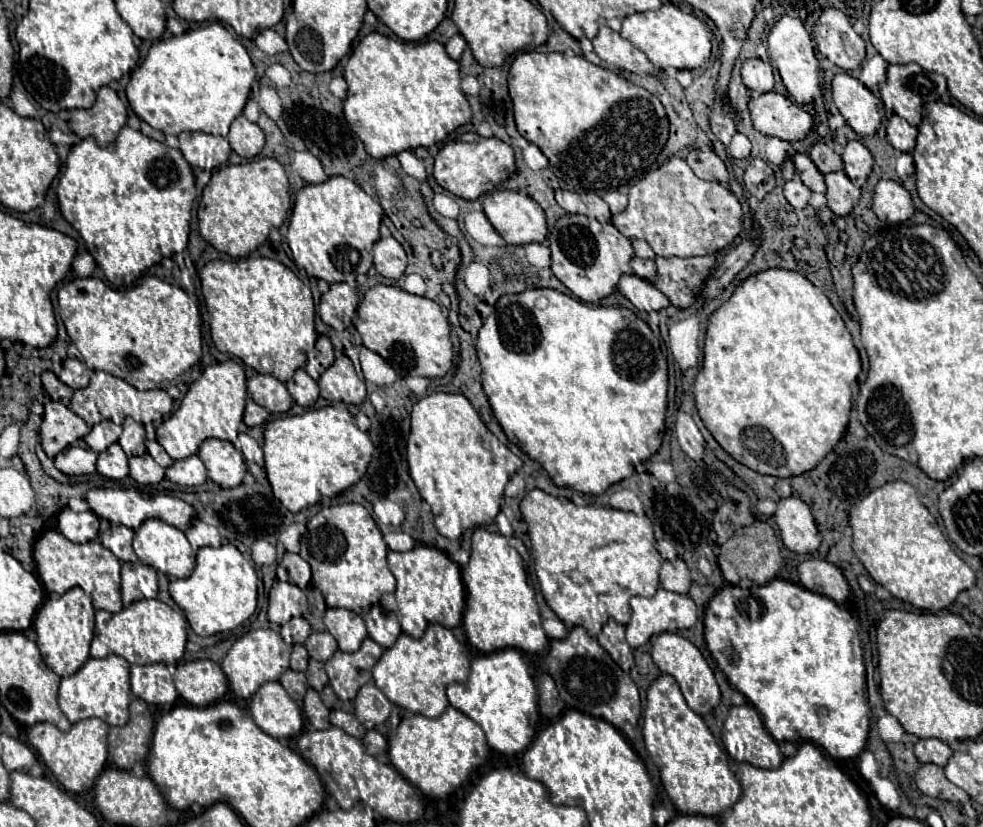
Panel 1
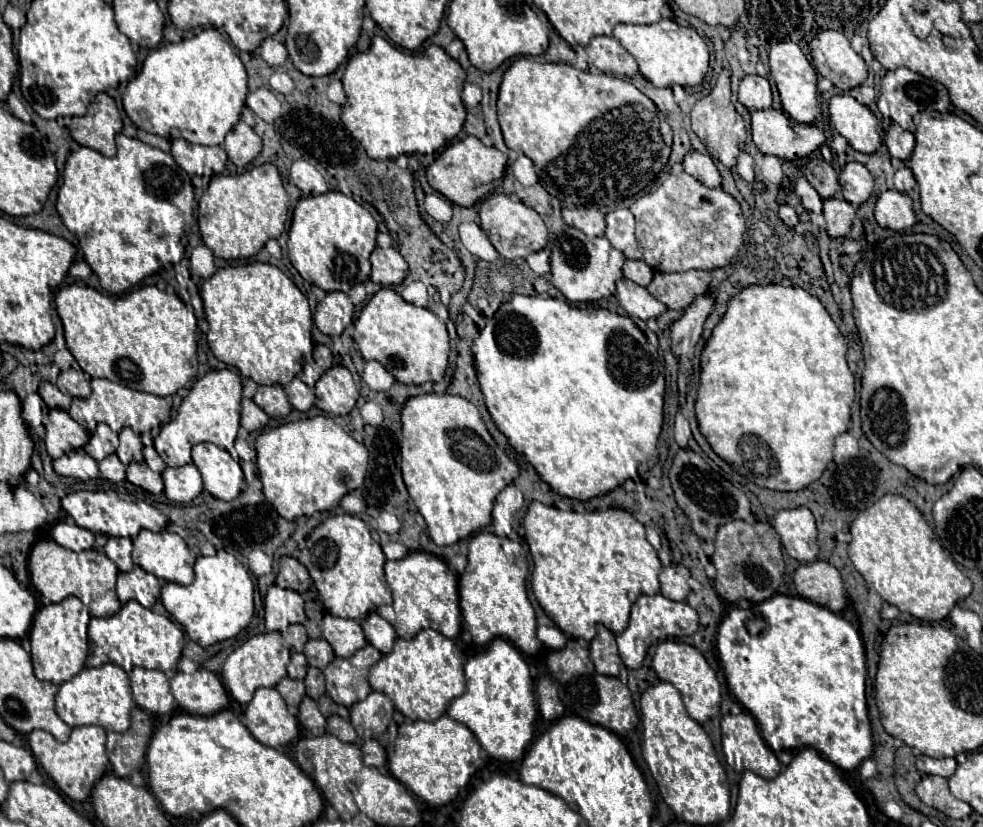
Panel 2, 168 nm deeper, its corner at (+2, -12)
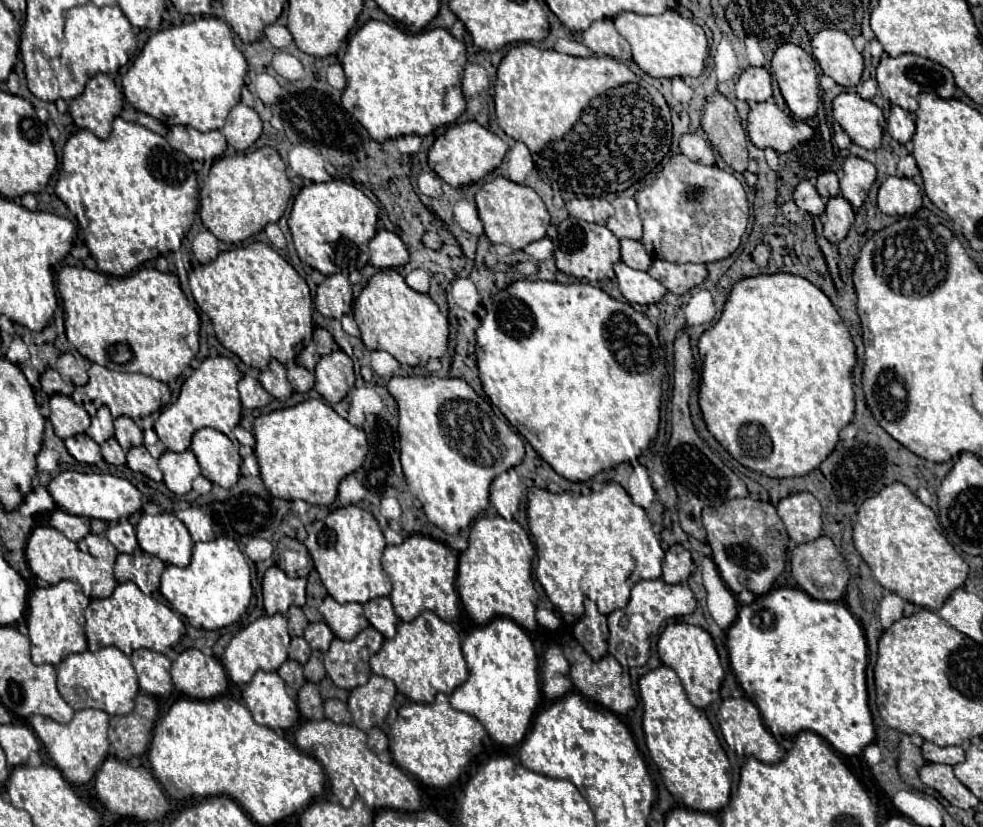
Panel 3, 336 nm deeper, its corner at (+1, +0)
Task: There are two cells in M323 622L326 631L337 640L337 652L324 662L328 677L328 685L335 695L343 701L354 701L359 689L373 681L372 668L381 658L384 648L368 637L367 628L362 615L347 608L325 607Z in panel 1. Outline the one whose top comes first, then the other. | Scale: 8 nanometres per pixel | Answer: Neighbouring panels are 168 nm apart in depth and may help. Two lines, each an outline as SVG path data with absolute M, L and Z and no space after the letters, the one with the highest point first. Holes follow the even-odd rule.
M325 607L323 622L326 631L337 640L342 652L356 652L362 640L368 637L362 615L347 608Z
M372 638L362 640L356 652L337 652L324 662L328 685L343 701L354 701L359 689L373 681L372 668L381 658L384 648Z

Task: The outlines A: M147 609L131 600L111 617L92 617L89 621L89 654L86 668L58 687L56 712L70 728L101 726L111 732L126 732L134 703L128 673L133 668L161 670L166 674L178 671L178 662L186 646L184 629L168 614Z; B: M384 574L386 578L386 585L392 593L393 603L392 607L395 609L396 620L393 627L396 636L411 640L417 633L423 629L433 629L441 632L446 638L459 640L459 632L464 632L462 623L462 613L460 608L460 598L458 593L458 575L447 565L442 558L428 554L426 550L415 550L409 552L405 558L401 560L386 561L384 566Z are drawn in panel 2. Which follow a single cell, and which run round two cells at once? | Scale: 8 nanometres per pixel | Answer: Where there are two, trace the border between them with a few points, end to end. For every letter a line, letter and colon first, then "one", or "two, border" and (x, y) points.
A: two, border (86, 667), (94, 667), (102, 663), (111, 662), (120, 665), (128, 672)
B: one

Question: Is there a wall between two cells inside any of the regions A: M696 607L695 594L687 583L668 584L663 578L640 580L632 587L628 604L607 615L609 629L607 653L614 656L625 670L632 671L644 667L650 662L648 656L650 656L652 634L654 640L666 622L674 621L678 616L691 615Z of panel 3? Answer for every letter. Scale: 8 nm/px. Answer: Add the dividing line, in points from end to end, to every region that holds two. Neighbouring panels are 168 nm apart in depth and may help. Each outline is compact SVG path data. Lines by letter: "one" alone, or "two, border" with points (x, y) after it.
A: one

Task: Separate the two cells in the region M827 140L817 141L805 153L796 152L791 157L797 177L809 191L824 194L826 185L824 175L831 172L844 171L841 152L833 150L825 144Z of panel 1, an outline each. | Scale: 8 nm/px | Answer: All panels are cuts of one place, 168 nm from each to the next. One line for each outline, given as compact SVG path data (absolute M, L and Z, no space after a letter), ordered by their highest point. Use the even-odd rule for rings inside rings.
M827 140L817 141L809 151L809 158L823 175L829 175L831 172L844 171L844 164L841 152L833 150L831 146L825 144Z
M796 152L791 159L797 177L809 188L809 191L824 194L824 192L826 192L824 175L819 172L813 160L809 158L808 153Z

